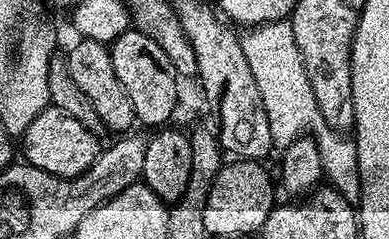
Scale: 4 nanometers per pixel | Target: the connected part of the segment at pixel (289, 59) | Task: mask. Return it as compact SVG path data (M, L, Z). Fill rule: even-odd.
M289 20L273 21L247 28L241 34L241 38L244 59L248 59L248 67L252 70L252 76L256 78L256 88L260 91L260 99L264 99L264 111L268 115L268 127L272 131L275 146L279 150L284 150L294 141L309 135L320 153L323 178L337 193L344 195L344 199L348 199L350 205L357 206L362 199L362 188L356 147L347 134L337 133L324 119L316 103L316 95L312 95L312 83L308 83L308 71L304 71L304 59L300 59L300 47L296 47L296 35L292 35Z

